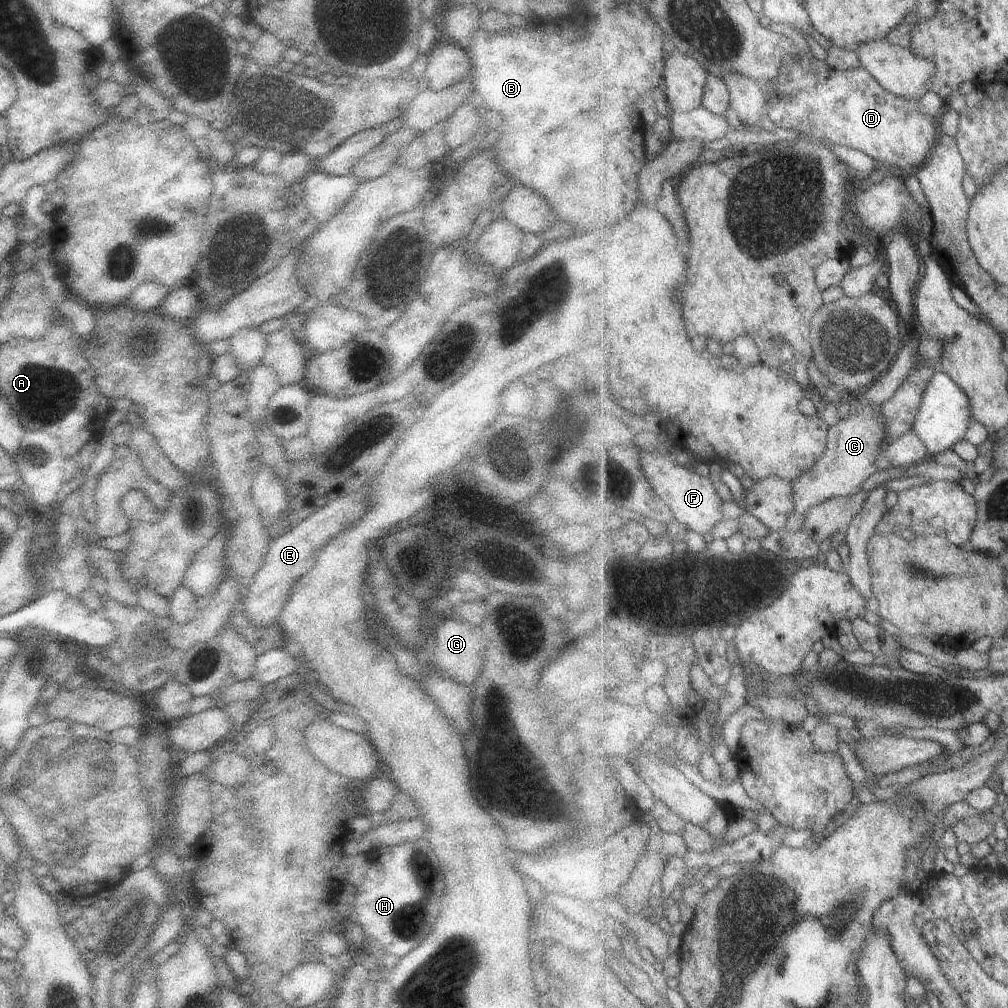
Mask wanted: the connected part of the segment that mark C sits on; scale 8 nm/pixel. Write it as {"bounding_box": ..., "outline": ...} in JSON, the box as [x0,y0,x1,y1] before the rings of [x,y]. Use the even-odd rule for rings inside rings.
{"bounding_box":[786,406,886,531],"outline":[[[880,406],[856,407],[847,419],[830,428],[826,452],[823,452],[818,463],[811,471],[803,474],[792,482],[792,514],[789,516],[786,528],[789,531],[803,529],[806,513],[815,505],[822,504],[834,497],[846,497],[862,491],[861,484],[865,478],[875,473],[875,460],[882,455],[882,446],[886,429],[880,418]]]}

